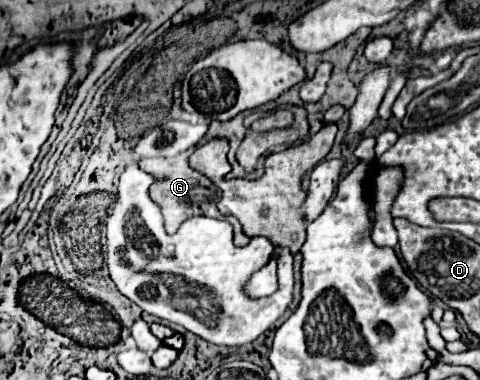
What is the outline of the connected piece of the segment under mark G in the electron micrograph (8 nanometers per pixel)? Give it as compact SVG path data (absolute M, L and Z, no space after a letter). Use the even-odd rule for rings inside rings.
M193 149L179 153L177 157L171 157L171 159L157 157L157 159L149 159L149 161L139 161L139 167L155 177L155 183L151 185L151 197L161 205L167 233L175 233L179 229L179 225L187 217L193 217L193 215L208 215L208 217L227 221L228 216L221 215L217 209L218 201L215 197L217 193L213 191L211 181L203 173L197 173L195 169L191 169L191 165L189 165L191 153L193 153ZM203 195L207 195L207 199L203 199Z

